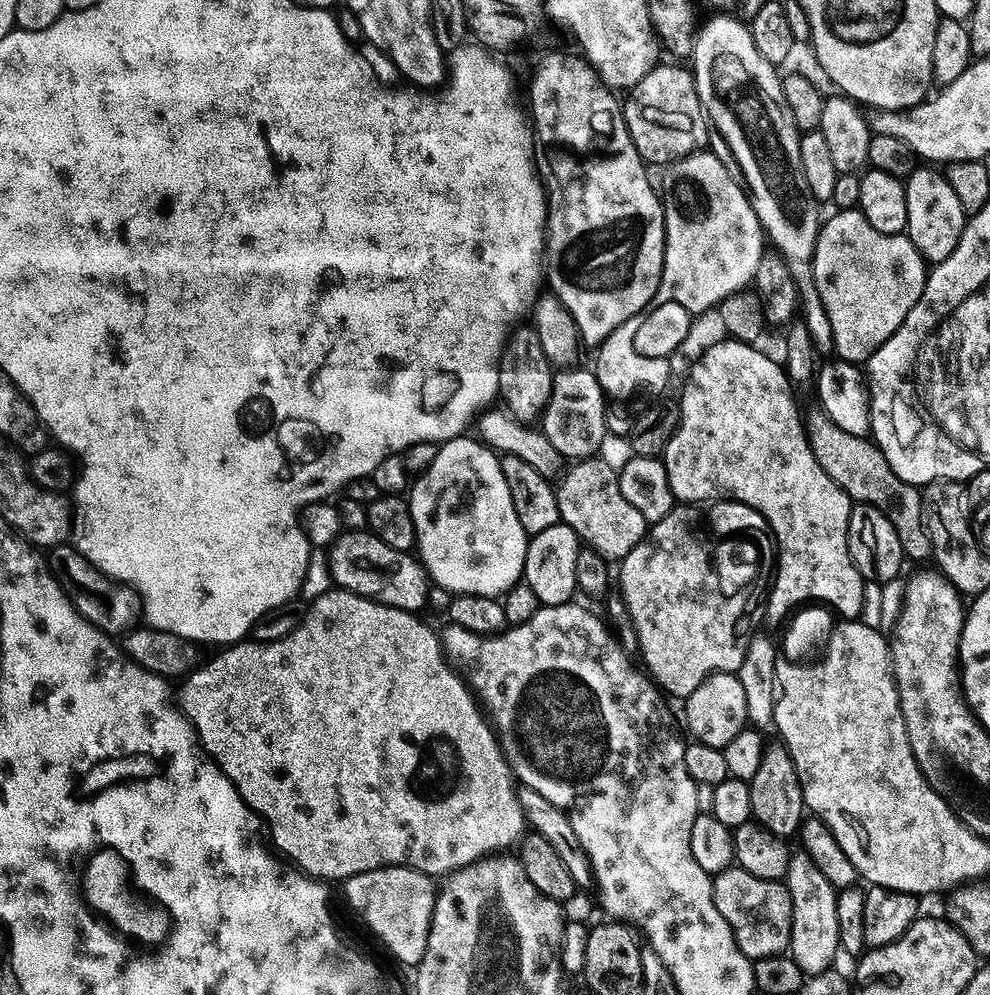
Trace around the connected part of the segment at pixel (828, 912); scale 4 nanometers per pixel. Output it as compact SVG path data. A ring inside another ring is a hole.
M793 851L788 862L786 877L788 893L792 899L792 933L788 947L793 962L803 970L805 977L833 967L836 952L841 951L838 938L838 910L836 909L836 885L831 884L818 870L807 852Z

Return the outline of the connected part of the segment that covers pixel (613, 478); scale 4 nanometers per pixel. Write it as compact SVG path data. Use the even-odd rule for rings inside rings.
M600 459L575 461L572 469L563 473L561 484L555 485L556 501L561 521L573 528L587 547L609 562L619 562L644 540L650 525L634 506L630 506L630 502L626 502L626 498L622 498L617 469Z

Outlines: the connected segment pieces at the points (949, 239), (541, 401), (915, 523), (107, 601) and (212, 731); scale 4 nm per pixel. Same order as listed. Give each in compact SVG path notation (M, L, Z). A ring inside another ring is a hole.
M920 166L907 177L904 193L906 194L906 218L908 226L906 235L912 245L928 262L939 262L950 258L958 246L964 232L966 213L958 194L954 194L947 175L943 171L935 172L935 167Z
M532 326L519 328L517 327L509 335L504 351L500 354L500 391L498 396L501 401L504 399L503 407L515 420L532 426L545 415L552 397L554 368L549 364L546 354L543 352L536 329Z
M823 410L815 411L809 419L807 417L806 431L810 446L814 450L814 458L818 458L822 470L826 470L826 474L830 474L830 478L834 478L836 485L853 502L874 506L878 510L882 510L882 514L886 514L886 518L890 518L890 522L898 530L898 542L902 542L902 550L909 561L924 560L927 556L929 559L933 555L933 551L930 534L924 528L924 501L921 489L915 484L902 482L898 478L898 474L894 474L890 462L886 462L882 450L868 436L846 434Z
M62 543L47 549L46 567L53 578L63 586L64 593L76 605L80 615L85 616L100 631L109 634L115 634L115 632L124 634L141 623L140 595L128 585L111 580L106 573L100 572L88 560L85 560L75 547Z
M331 591L322 593L309 606L304 620L302 616L290 634L280 640L227 645L217 651L220 653L209 664L201 668L193 667L183 677L184 685L180 688L179 711L196 729L200 747L227 774L253 813L263 823L264 820L268 823L268 832L272 835L271 847L281 857L289 856L293 860L289 861L306 876L325 882L343 882L366 870L393 866L443 875L457 868L468 868L489 854L503 853L511 844L512 847L519 845L526 829L524 808L515 792L517 781L477 697L445 656L437 629L423 624L417 613L408 612L405 608L392 608L353 592Z

